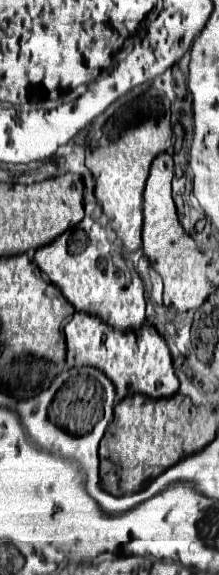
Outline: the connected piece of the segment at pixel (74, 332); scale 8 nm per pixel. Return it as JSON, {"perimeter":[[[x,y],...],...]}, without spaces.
{"perimeter":[[[76,312],[72,320],[64,326],[64,336],[66,336],[66,364],[94,366],[102,370],[106,376],[110,376],[118,400],[136,392],[150,398],[166,398],[178,392],[178,378],[174,376],[172,370],[172,358],[168,346],[154,328],[144,326],[144,330],[126,334],[110,330],[96,316]]]}

